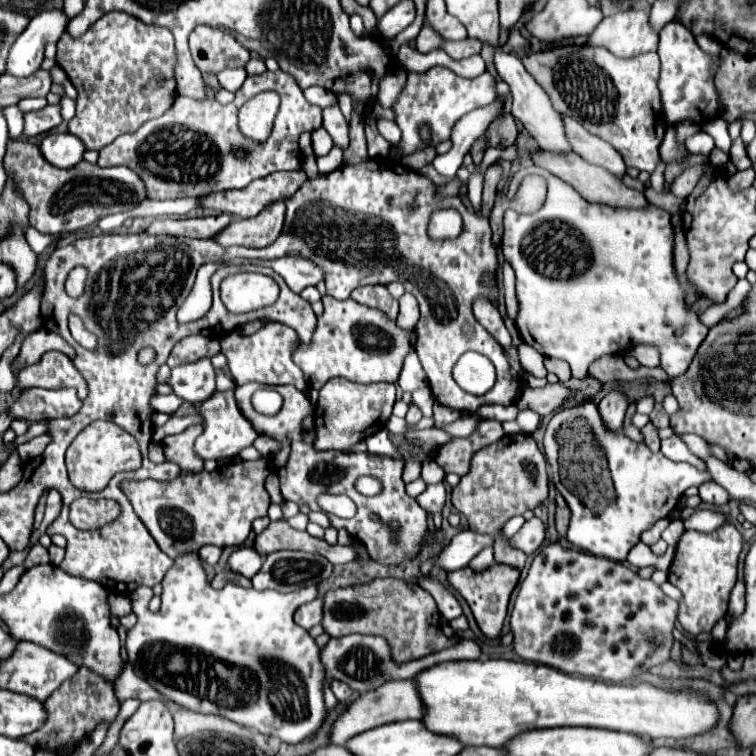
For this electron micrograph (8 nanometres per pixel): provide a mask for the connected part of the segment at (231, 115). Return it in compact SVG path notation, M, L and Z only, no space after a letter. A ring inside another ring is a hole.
M266 70L264 74L248 76L230 104L220 104L212 96L206 96L204 100L178 96L176 102L160 118L152 118L144 122L136 132L122 134L112 144L104 146L100 150L98 164L132 168L144 180L148 196L154 200L208 196L214 192L246 188L252 180L264 178L278 170L300 170L302 158L298 138L302 132L312 132L320 126L322 110L306 102L296 80L288 72ZM264 90L278 90L282 94L282 106L268 142L256 144L240 134L238 108L242 108L246 100ZM242 149L247 150L248 155L238 158L236 150Z

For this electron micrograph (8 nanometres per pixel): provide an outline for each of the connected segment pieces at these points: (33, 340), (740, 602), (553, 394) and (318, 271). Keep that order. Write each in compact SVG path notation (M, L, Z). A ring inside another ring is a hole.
M38 330L36 334L32 334L30 338L24 340L22 352L12 362L12 368L36 364L46 350L58 350L58 352L64 352L66 356L74 356L74 348L68 346L60 336L56 336L54 332L46 334L46 330Z
M736 580L732 592L730 592L730 608L728 616L740 616L744 610L744 580Z
M546 384L544 388L530 388L530 386L522 386L522 392L516 400L516 406L522 410L522 408L532 408L536 410L540 416L546 416L546 414L554 414L558 412L558 408L572 400L576 394L564 386L564 384Z
M284 256L284 258L274 258L264 262L270 268L274 268L284 282L288 284L290 290L300 294L308 286L316 286L318 282L324 280L322 268L314 264L312 260L302 260L302 256Z

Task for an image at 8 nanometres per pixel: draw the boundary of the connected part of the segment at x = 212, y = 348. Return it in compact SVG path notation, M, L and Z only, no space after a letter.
M196 334L196 336L188 336L188 338L180 340L172 348L172 354L166 364L170 368L180 366L180 364L192 364L202 358L212 358L218 352L220 352L220 342L216 338L206 338L202 334Z

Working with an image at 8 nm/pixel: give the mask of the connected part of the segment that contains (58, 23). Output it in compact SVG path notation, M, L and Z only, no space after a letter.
M40 10L12 44L6 60L6 74L22 78L34 74L44 60L44 46L48 42L58 42L66 24L68 20L62 10Z

